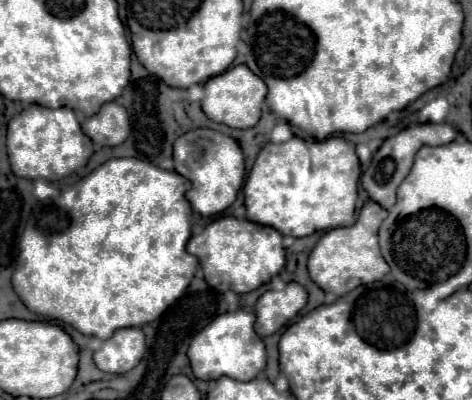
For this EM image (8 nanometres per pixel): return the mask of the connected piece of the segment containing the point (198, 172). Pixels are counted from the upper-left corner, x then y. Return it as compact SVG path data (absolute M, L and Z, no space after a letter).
M192 130L182 134L174 142L174 166L176 172L180 172L192 182L192 188L186 198L192 208L202 216L214 216L226 210L236 200L236 194L242 188L246 176L244 154L238 142L214 130Z

